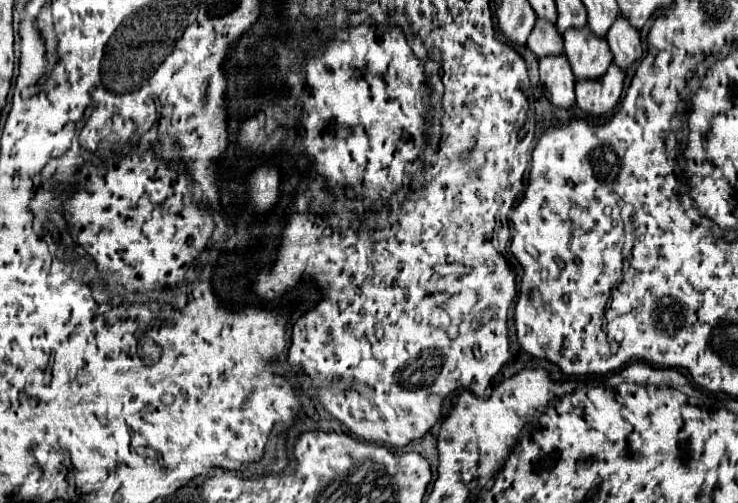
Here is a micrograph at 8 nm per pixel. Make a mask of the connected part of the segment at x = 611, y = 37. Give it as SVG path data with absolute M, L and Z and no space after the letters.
M618 18L606 34L606 42L614 54L614 64L620 70L628 70L638 58L642 58L642 42L638 30L632 30L624 18Z

